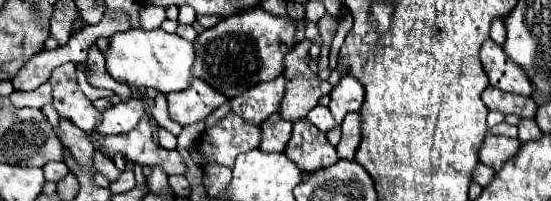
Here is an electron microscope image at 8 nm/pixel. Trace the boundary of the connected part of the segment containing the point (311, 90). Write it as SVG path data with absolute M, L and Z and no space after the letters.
M303 39L297 43L297 47L293 47L293 51L289 51L289 57L285 57L283 75L287 79L287 91L285 99L281 101L279 113L289 121L307 117L319 99L333 91L333 85L329 81L323 81L309 69L309 47L311 43Z

